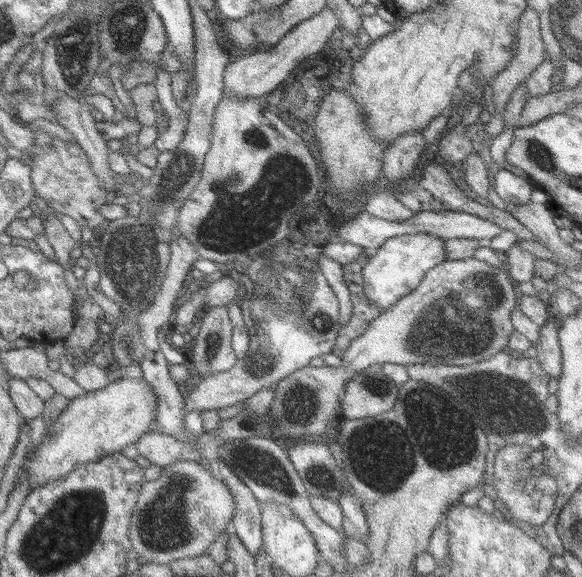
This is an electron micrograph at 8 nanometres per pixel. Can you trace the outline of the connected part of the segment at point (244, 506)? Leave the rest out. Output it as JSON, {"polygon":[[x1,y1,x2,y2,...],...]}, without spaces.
{"polygon":[[217,460,217,468,221,476,221,482,226,486,234,502,229,531,251,553,261,552,262,534,260,529,260,512,257,507,257,499,245,483,231,470,225,462]]}

